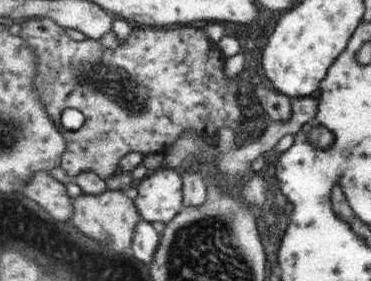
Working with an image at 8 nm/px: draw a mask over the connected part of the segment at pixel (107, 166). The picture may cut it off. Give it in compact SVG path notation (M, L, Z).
M49 18L26 21L20 25L20 29L19 37L23 37L32 52L37 53L37 67L40 53L41 67L47 69L45 79L39 83L41 105L45 105L53 117L57 117L57 111L61 113L67 107L83 114L83 123L77 130L65 130L64 141L69 141L69 149L64 149L65 161L61 161L60 167L69 176L91 172L107 179L113 175L123 153L163 153L181 131L196 133L203 139L217 137L217 130L223 127L223 117L225 127L229 127L237 136L237 123L242 119L235 103L237 75L231 81L225 81L221 52L213 47L211 41L207 41L203 31L195 31L191 26L170 29L155 27L154 30L133 27L125 41L117 39L111 31L102 35L99 41L87 37L74 41L65 34L63 27Z

